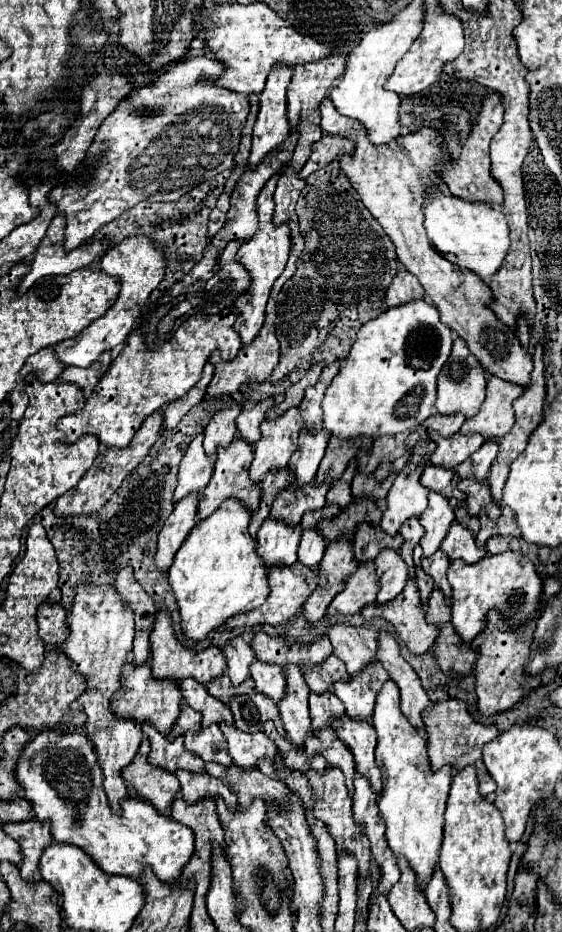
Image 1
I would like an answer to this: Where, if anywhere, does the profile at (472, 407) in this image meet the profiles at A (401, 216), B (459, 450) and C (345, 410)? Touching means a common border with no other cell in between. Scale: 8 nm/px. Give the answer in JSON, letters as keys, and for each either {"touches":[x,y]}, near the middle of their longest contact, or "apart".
{"A":{"touches":[474,355]},"B":"apart","C":{"touches":[438,374]}}

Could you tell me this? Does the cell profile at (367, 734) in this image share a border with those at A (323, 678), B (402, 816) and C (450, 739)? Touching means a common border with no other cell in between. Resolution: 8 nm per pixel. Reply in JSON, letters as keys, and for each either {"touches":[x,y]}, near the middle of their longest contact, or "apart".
{"A":"apart","B":{"touches":[374,756]},"C":"apart"}

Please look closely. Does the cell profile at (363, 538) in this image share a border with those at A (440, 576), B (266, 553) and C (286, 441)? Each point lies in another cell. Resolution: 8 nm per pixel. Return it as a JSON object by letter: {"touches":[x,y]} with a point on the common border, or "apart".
{"A":"apart","B":"apart","C":"apart"}

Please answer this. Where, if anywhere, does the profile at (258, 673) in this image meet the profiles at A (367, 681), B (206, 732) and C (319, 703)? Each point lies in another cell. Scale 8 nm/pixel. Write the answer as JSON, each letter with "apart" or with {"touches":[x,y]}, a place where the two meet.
{"A":"apart","B":"apart","C":"apart"}

